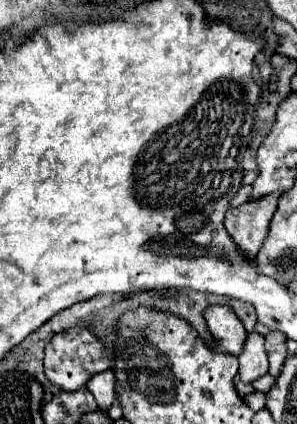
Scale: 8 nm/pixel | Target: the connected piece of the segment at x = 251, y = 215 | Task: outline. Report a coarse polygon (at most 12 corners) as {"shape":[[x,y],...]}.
{"shape":[[280,193],[228,209],[224,227],[256,259]]}

